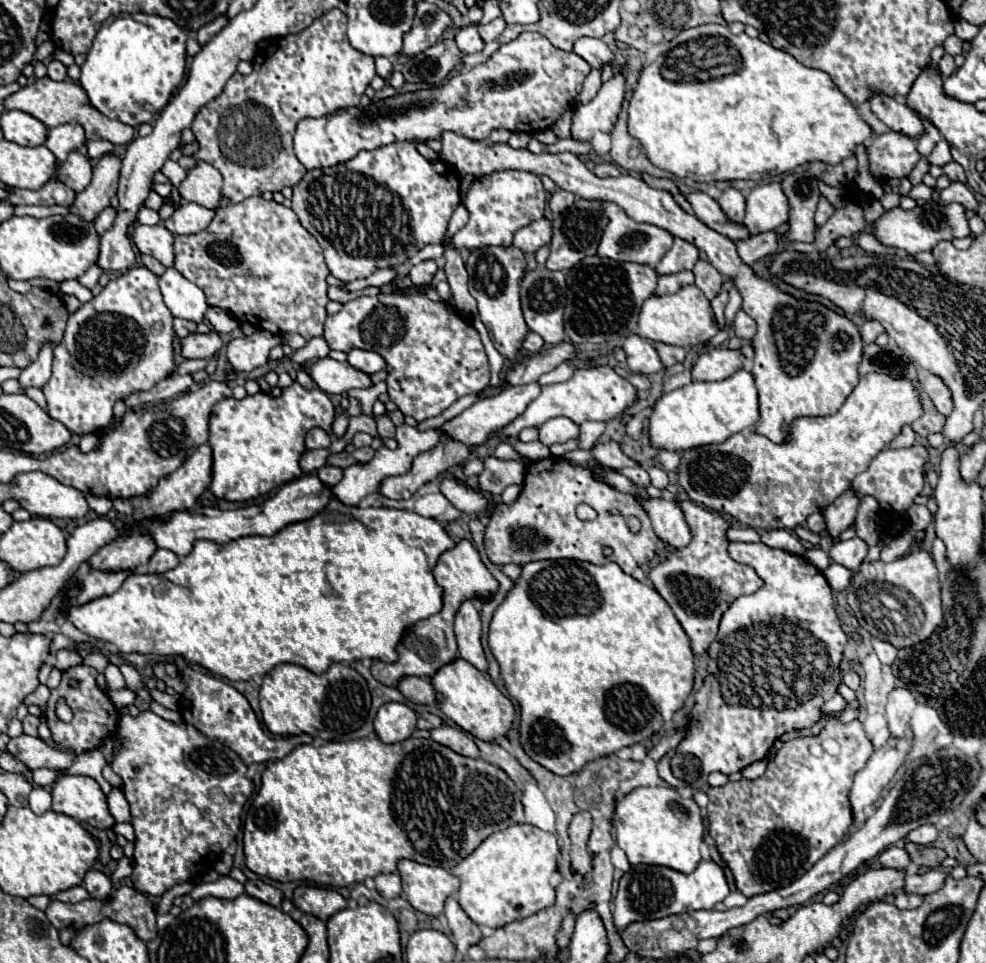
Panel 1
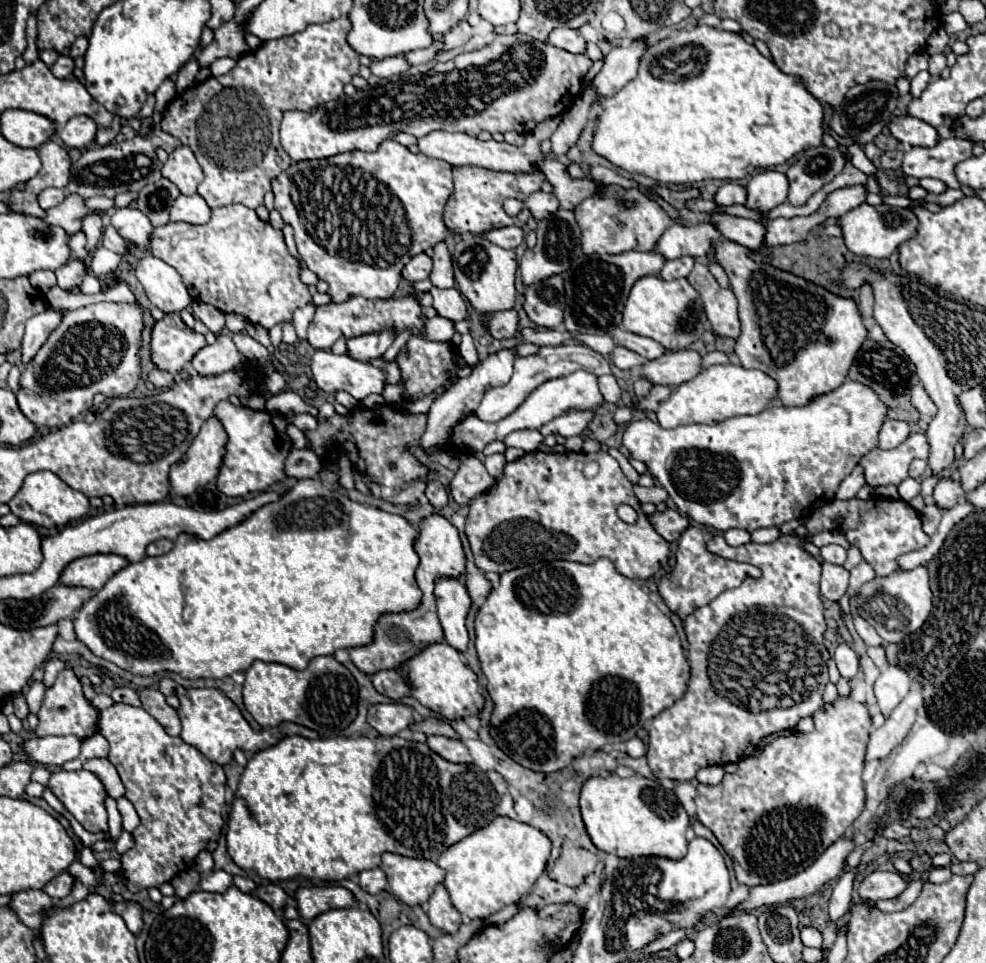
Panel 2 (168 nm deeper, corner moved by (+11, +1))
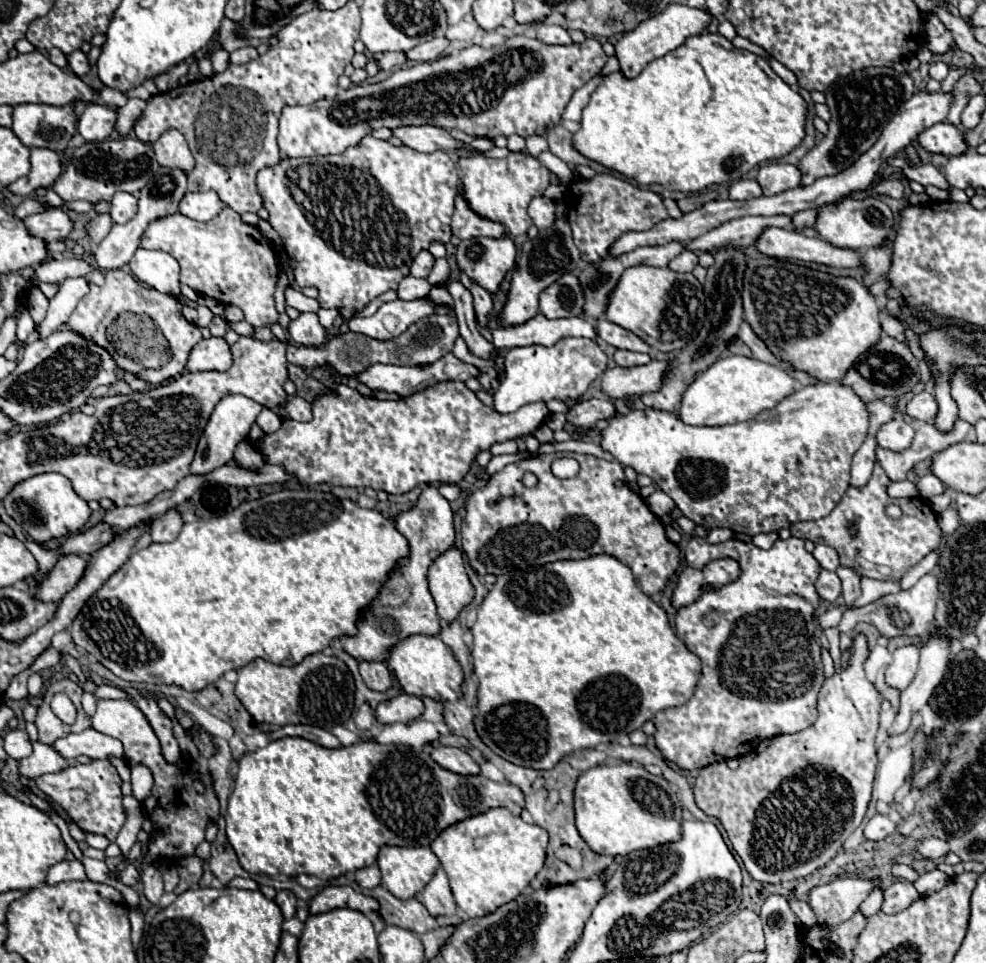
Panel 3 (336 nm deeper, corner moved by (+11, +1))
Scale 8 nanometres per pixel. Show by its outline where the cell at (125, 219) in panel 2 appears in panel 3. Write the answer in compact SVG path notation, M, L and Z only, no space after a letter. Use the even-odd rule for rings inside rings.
M116 193L114 199L110 201L110 217L116 223L130 221L138 211L138 199L130 193Z

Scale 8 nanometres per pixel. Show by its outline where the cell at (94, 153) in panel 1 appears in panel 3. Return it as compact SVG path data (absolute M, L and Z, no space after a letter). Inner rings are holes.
M130 99L124 107L120 107L118 119L116 119L116 131L120 135L126 135L132 129L134 121L142 115L144 107L146 107L146 101L142 101L142 99Z

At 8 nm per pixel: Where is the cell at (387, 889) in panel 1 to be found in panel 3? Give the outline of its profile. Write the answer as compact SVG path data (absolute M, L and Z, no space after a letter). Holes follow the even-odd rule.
M376 865L358 869L358 871L356 871L356 883L358 883L362 889L374 889L374 887L378 887L378 885L380 885L380 869L378 869Z

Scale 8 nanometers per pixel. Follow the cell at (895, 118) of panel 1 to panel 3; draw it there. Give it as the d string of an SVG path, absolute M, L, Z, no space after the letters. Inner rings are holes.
M938 123L922 131L916 137L918 145L930 153L942 155L962 155L966 153L966 141L962 141L962 131L950 123Z

